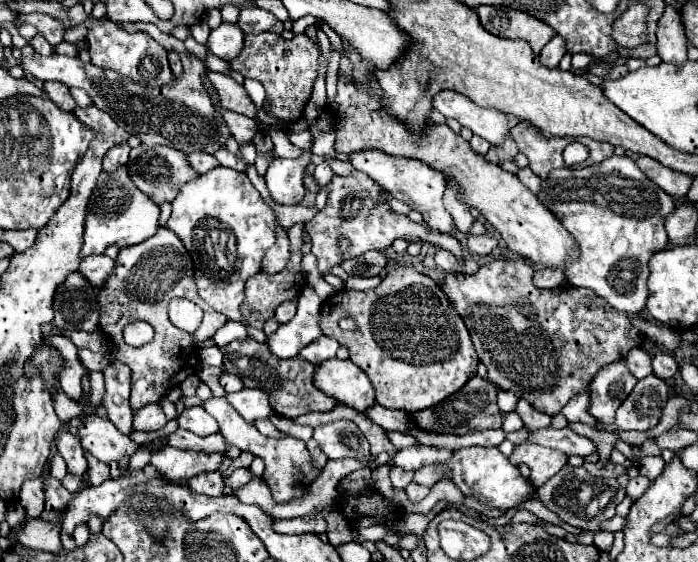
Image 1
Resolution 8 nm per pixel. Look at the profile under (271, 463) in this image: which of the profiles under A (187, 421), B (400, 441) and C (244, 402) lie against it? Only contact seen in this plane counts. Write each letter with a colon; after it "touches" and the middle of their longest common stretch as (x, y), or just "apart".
A: touches (212, 416)
B: apart
C: touches (238, 412)

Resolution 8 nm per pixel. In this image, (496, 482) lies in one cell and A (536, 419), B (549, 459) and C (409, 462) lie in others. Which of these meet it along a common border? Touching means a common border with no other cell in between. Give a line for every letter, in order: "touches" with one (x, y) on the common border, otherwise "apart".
A: apart
B: touches (512, 462)
C: touches (450, 457)

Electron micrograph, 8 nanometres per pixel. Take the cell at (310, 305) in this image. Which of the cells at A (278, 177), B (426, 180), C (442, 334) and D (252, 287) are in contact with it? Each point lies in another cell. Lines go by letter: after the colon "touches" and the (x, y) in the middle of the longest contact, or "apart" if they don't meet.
A: apart
B: apart
C: touches (318, 317)
D: touches (301, 292)

